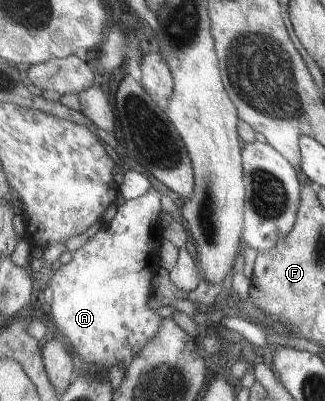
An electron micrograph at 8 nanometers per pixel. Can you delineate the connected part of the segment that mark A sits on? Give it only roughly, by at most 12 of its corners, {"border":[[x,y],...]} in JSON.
{"border":[[161,194],[126,199],[53,272],[50,314],[124,374],[164,318]]}

